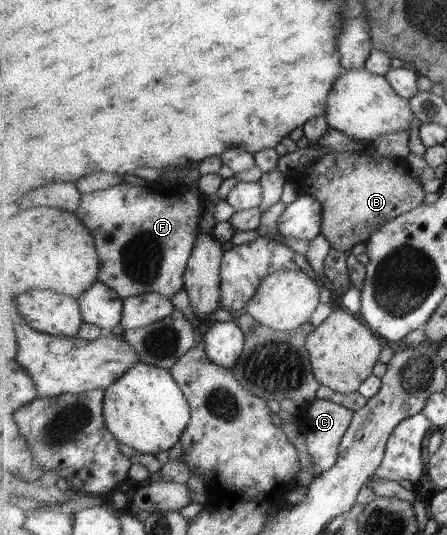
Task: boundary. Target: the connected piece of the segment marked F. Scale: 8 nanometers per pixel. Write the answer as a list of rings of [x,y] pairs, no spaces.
[[[124,180],[106,189],[83,193],[77,213],[94,234],[102,260],[100,280],[115,289],[123,299],[153,291],[171,297],[185,289],[184,276],[200,234],[201,198],[203,194],[199,189],[193,190],[189,186],[173,190],[166,182],[151,182],[141,187]]]

